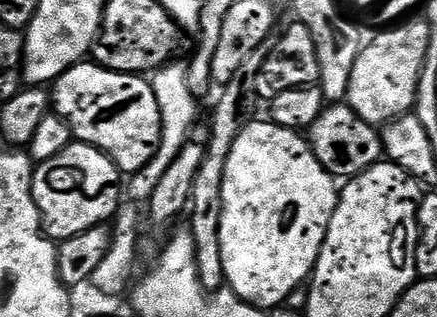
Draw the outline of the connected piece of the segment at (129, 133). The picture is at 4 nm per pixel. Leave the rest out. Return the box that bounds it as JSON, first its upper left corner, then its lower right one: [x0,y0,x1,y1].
[51,60,161,176]

